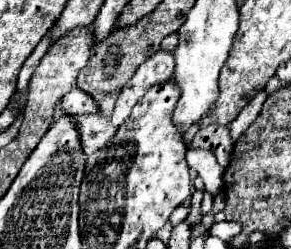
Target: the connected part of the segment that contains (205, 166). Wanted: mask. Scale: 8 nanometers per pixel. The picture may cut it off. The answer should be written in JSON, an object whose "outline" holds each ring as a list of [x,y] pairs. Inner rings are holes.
{"outline":[[[189,148],[187,150],[187,164],[191,170],[195,170],[203,178],[205,192],[209,192],[211,196],[217,196],[221,190],[221,182],[223,182],[223,168],[215,160],[215,154]]]}

